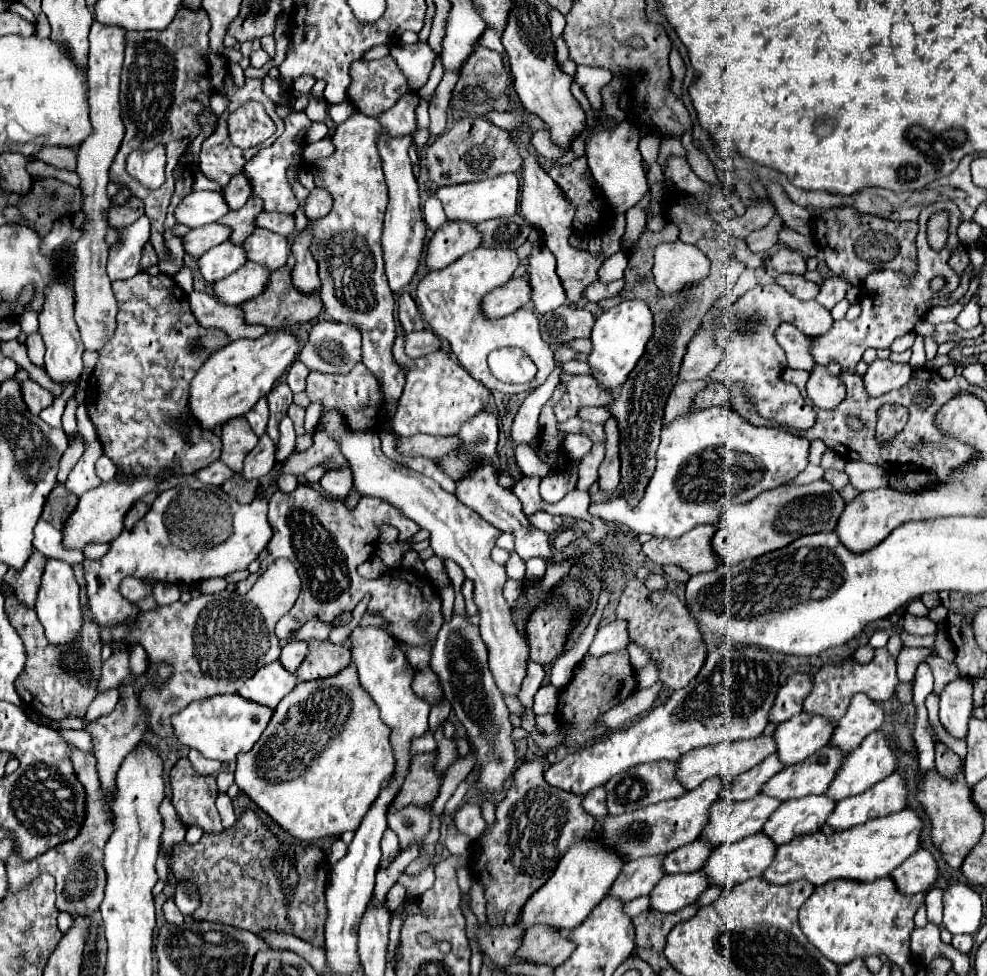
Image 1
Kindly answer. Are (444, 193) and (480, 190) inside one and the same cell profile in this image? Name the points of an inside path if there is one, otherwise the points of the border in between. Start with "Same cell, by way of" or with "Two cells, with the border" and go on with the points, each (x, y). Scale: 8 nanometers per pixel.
Same cell, by way of (462, 190)

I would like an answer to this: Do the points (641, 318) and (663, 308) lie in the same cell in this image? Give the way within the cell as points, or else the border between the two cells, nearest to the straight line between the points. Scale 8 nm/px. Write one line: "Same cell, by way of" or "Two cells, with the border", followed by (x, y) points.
Two cells, with the border (603, 312), (612, 309), (624, 300), (642, 299), (648, 302), (656, 319), (656, 329), (644, 357), (641, 358)

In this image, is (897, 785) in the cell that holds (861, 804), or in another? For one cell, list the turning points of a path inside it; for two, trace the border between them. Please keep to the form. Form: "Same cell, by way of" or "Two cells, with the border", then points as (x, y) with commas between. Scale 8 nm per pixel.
Same cell, by way of (881, 796)

